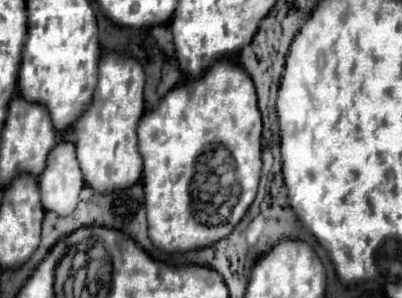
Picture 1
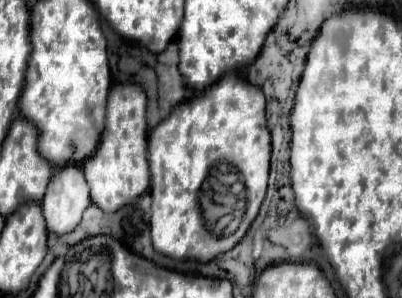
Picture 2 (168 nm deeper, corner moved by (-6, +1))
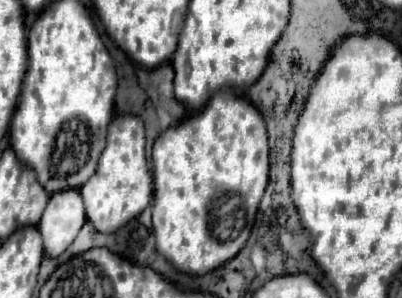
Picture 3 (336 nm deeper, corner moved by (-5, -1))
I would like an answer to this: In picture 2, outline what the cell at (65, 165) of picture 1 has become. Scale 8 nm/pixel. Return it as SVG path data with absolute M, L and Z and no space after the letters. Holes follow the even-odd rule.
M79 166L53 168L53 176L43 198L47 230L55 234L71 232L89 204L91 198L83 170Z

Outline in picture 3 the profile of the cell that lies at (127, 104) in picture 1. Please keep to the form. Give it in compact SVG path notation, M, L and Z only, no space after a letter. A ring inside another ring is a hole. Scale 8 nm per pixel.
M116 116L108 126L106 148L100 156L96 174L80 188L84 198L86 218L98 232L112 234L126 226L132 218L140 216L152 200L152 176L144 154L144 124L138 116Z

